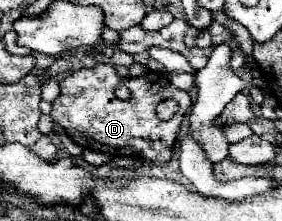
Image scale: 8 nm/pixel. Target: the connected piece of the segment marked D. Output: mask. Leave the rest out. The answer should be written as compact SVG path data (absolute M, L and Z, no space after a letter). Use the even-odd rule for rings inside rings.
M97 62L95 68L81 68L59 82L61 94L53 100L51 116L59 122L67 136L81 148L103 150L111 156L143 158L157 166L163 166L173 156L173 146L183 122L183 116L191 108L191 98L185 90L175 88L161 72L147 72L139 78L119 78L111 64ZM125 84L131 90L131 100L121 102L115 96L115 88ZM167 98L177 100L179 112L175 118L163 122L155 114L155 106Z

